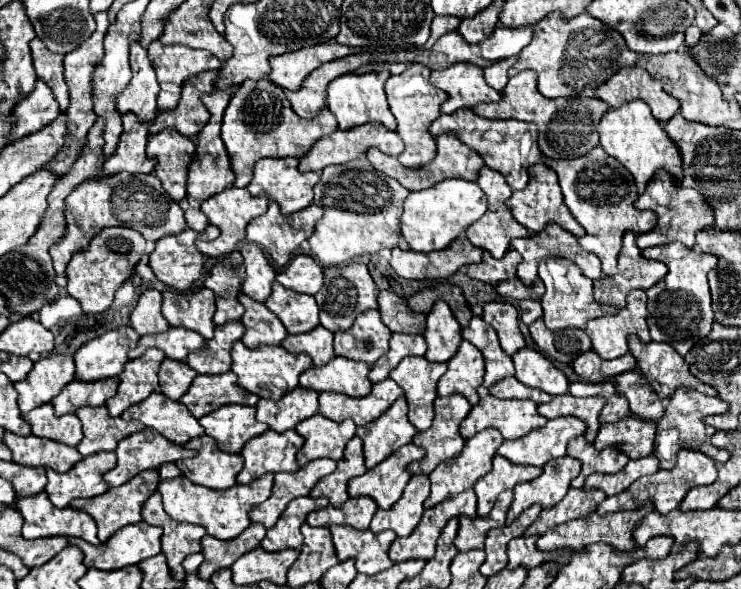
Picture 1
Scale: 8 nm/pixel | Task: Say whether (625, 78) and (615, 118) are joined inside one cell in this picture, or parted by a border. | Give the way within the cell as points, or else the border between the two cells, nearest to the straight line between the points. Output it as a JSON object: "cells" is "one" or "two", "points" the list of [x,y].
{"cells":"two","points":[[609,108],[619,109],[624,103],[640,100],[650,108],[654,119],[658,123],[663,124]]}

